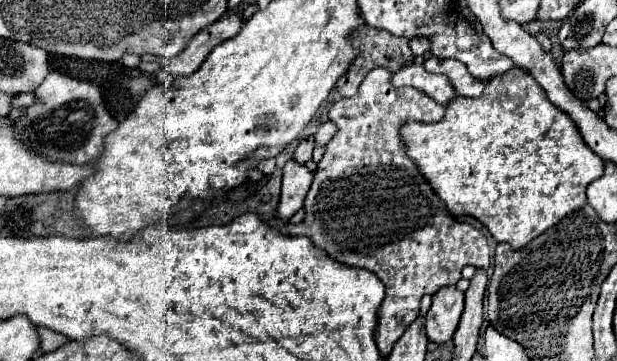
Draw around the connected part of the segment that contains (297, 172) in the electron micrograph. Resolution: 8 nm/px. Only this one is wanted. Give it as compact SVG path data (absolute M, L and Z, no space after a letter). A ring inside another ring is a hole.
M290 159L284 165L282 193L280 193L280 205L278 205L280 219L290 219L298 209L304 207L304 197L310 189L312 177L314 173L304 163Z

